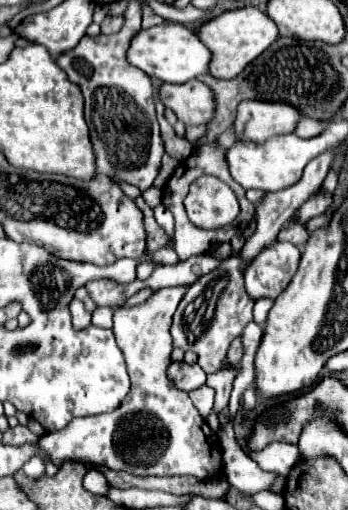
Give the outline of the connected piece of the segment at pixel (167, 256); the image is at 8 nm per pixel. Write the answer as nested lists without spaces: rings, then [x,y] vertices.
[[[165,246],[165,248],[157,250],[157,252],[153,252],[149,262],[155,262],[155,264],[177,264],[177,254],[173,252],[171,246]]]

